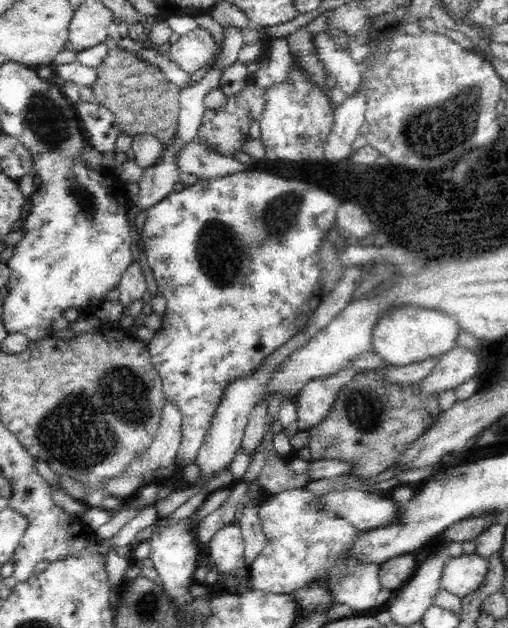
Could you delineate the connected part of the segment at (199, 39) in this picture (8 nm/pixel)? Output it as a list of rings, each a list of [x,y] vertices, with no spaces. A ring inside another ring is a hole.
[[[196,28],[190,34],[180,36],[178,40],[167,46],[173,61],[180,66],[186,74],[192,74],[204,68],[217,49],[213,34],[204,28]]]

